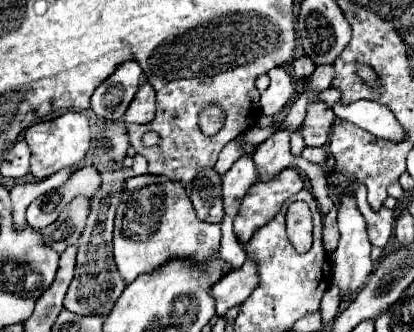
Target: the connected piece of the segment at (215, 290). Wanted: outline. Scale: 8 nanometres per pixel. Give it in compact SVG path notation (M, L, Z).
M247 258L245 266L229 272L211 288L211 296L217 302L217 314L223 316L229 308L243 304L257 288L257 284L259 284L257 264L253 258Z

